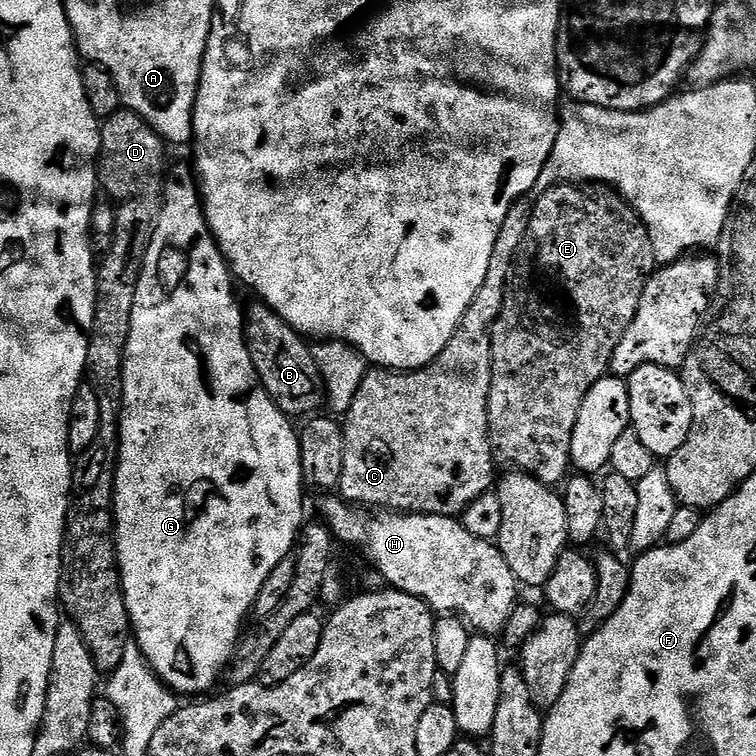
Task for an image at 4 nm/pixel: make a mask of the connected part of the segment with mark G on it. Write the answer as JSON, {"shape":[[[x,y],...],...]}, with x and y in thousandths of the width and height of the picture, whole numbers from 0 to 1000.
{"shape":[[[253,226],[233,228],[229,233],[226,229],[217,241],[217,271],[212,274],[212,282],[206,290],[206,298],[190,337],[190,351],[183,368],[183,384],[177,389],[177,410],[172,421],[172,447],[167,452],[167,463],[164,464],[164,525],[159,529],[159,610],[153,614],[153,651],[148,655],[148,669],[151,673],[151,702],[153,705],[153,745],[159,749],[159,779],[164,782],[167,807],[175,824],[173,840],[177,843],[180,853],[188,860],[193,876],[206,888],[206,896],[239,922],[254,921],[249,923],[265,923],[271,918],[279,917],[275,914],[284,907],[286,898],[290,901],[295,896],[298,884],[302,882],[307,873],[312,851],[315,851],[320,837],[324,835],[325,824],[323,825],[323,819],[329,819],[333,815],[333,804],[339,799],[339,792],[352,770],[352,765],[357,765],[357,754],[362,754],[362,749],[368,749],[373,742],[382,739],[384,731],[393,724],[394,710],[405,688],[405,684],[402,684],[405,642],[399,627],[399,611],[397,610],[397,578],[393,567],[390,565],[386,567],[388,557],[376,549],[376,544],[360,530],[357,521],[352,521],[352,516],[344,508],[341,495],[336,489],[336,479],[331,474],[328,454],[323,450],[324,414],[320,411],[320,402],[317,407],[316,399],[312,398],[312,386],[307,382],[307,376],[310,377],[310,366],[303,356],[302,347],[296,343],[296,337],[291,335],[291,327],[286,324],[286,316],[280,313],[280,306],[275,302],[275,291],[270,287],[270,271],[265,263],[265,250],[258,231]]]}

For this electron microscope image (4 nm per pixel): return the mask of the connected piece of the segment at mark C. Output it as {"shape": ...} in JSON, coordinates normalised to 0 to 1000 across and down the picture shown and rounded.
{"shape":[[[698,262],[683,265],[675,272],[675,283],[669,283],[669,294],[664,294],[664,304],[659,304],[659,320],[653,320],[653,336],[648,341],[648,357],[643,357],[643,373],[638,373],[638,384],[632,384],[632,389],[627,389],[627,399],[622,399],[611,426],[603,433],[601,447],[595,447],[590,463],[585,463],[585,468],[579,468],[579,474],[574,479],[569,479],[562,487],[554,487],[550,492],[520,492],[517,487],[500,485],[483,491],[479,511],[474,511],[474,521],[452,556],[458,579],[458,616],[452,622],[452,638],[447,651],[456,661],[472,669],[485,669],[492,675],[517,675],[530,680],[550,679],[558,683],[607,684],[619,673],[622,664],[627,664],[652,644],[651,608],[653,610],[653,599],[651,587],[646,583],[646,528],[651,515],[651,434],[661,418],[667,403],[667,392],[672,388],[672,373],[677,369],[677,351],[683,348],[683,333],[688,329],[690,315],[701,299],[704,272],[705,266]]]}

